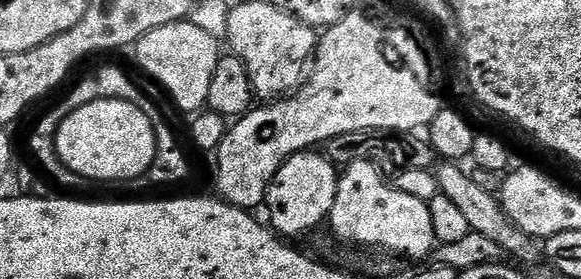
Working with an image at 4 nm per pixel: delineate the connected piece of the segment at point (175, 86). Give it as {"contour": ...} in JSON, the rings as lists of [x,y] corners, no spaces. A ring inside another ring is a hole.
{"contour":[[[190,21],[165,25],[161,29],[153,29],[144,39],[139,40],[133,48],[133,54],[139,58],[139,63],[171,94],[171,99],[183,111],[199,113],[207,107],[209,84],[213,82],[213,69],[217,69],[217,61],[221,58],[220,40],[210,36],[203,29]]]}

